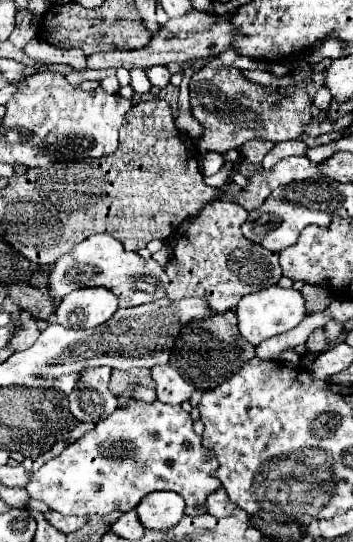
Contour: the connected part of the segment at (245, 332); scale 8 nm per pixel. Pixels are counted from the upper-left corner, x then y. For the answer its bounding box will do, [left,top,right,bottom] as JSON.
[236,286,306,346]

